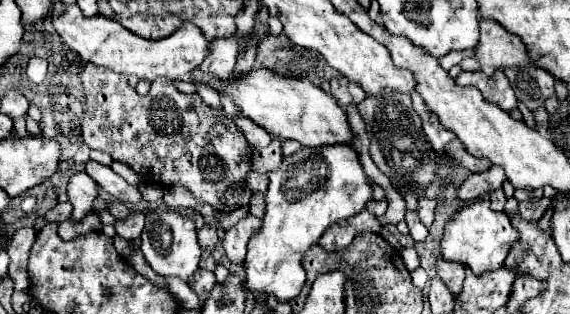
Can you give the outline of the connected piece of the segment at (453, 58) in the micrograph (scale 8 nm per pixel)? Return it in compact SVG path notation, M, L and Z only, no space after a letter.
M471 48L471 50L461 50L461 52L449 52L445 58L441 58L441 66L445 70L449 70L449 68L453 68L455 64L459 64L467 56L475 56L475 50Z

